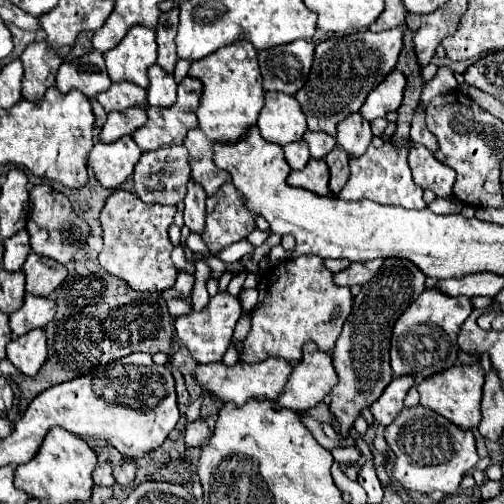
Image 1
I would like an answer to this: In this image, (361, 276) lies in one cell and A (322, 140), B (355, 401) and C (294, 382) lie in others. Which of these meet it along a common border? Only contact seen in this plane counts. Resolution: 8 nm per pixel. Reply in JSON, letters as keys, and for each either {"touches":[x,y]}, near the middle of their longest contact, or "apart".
{"A":"apart","B":{"touches":[373,275]},"C":"apart"}

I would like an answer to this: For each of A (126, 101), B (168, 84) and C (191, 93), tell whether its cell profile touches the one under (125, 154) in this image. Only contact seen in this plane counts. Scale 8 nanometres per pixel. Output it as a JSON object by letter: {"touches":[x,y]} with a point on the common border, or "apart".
{"A":"apart","B":"apart","C":{"touches":[136,144]}}

